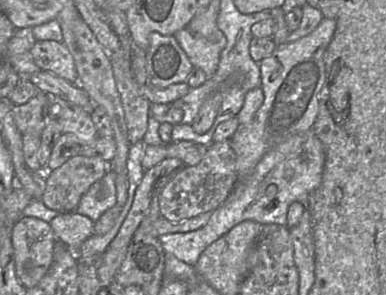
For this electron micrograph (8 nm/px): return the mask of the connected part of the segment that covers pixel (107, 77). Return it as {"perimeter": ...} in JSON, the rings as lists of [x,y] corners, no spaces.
{"perimeter":[[[81,17],[74,18],[69,21],[63,21],[60,19],[57,20],[62,29],[63,43],[74,59],[78,77],[77,85],[80,86],[88,94],[94,106],[100,106],[105,110],[110,119],[111,127],[113,130],[113,139],[116,143],[116,154],[110,164],[111,169],[116,175],[115,185],[117,202],[113,207],[102,214],[96,222],[94,222],[94,235],[102,236],[108,233],[114,226],[115,221],[121,212],[121,207],[128,198],[129,180],[127,160],[129,157],[131,144],[128,139],[125,113],[119,92],[116,88],[113,68],[109,59],[109,53],[98,42],[92,30],[87,26],[87,24],[82,20]]]}

